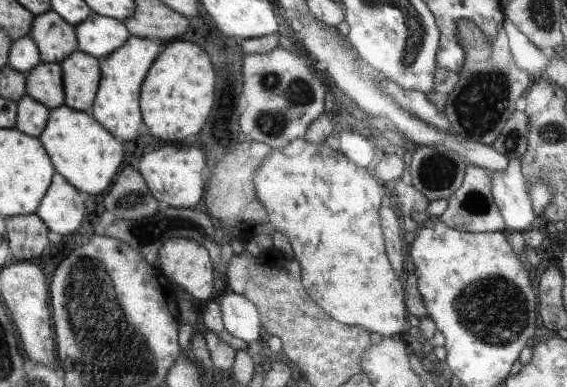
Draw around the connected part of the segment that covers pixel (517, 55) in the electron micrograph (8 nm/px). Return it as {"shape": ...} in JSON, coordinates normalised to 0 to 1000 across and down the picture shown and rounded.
{"shape":[[[889,49],[885,67],[896,90],[894,109],[908,165],[919,181],[929,183],[935,204],[945,207],[956,199],[958,178],[965,171],[972,137],[956,137],[945,127],[896,49]]]}

